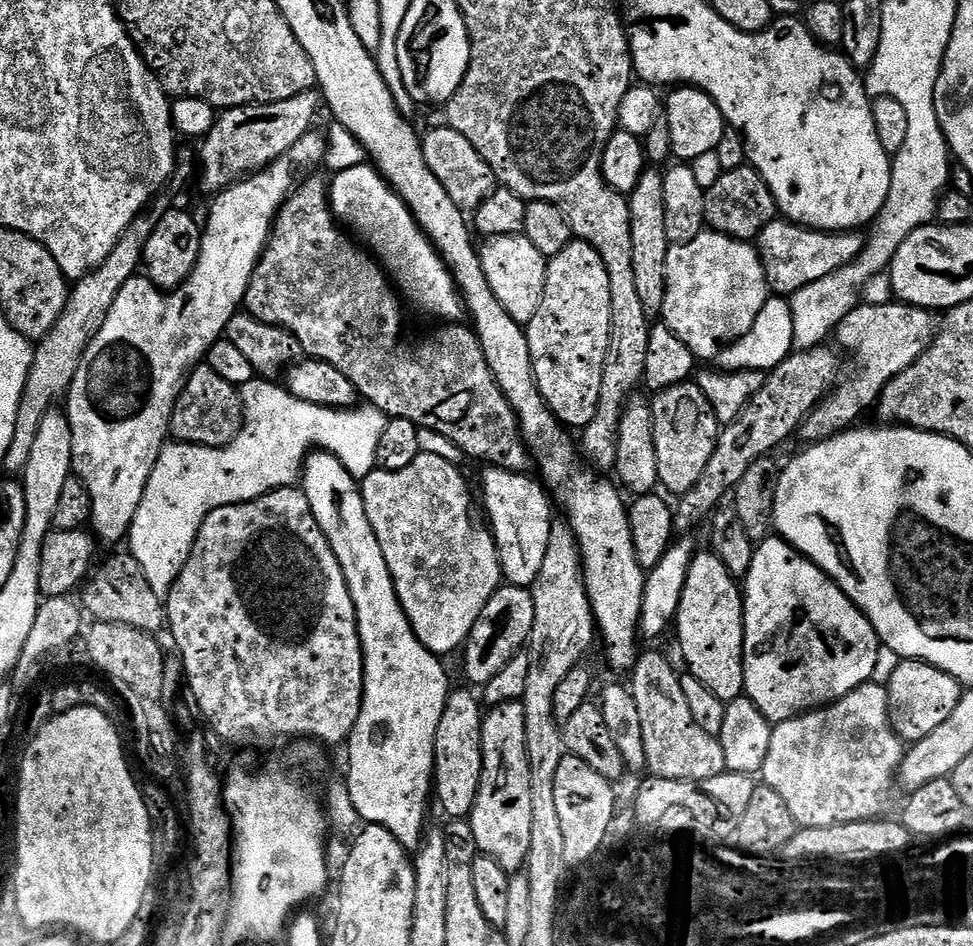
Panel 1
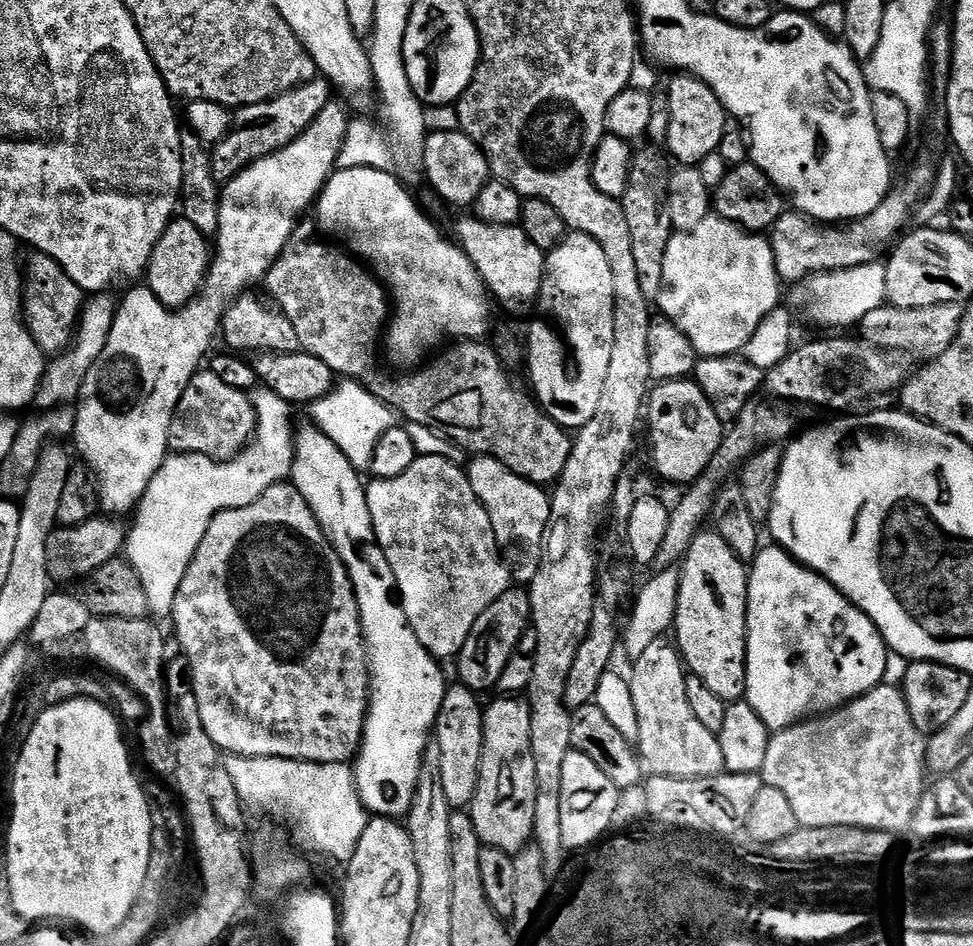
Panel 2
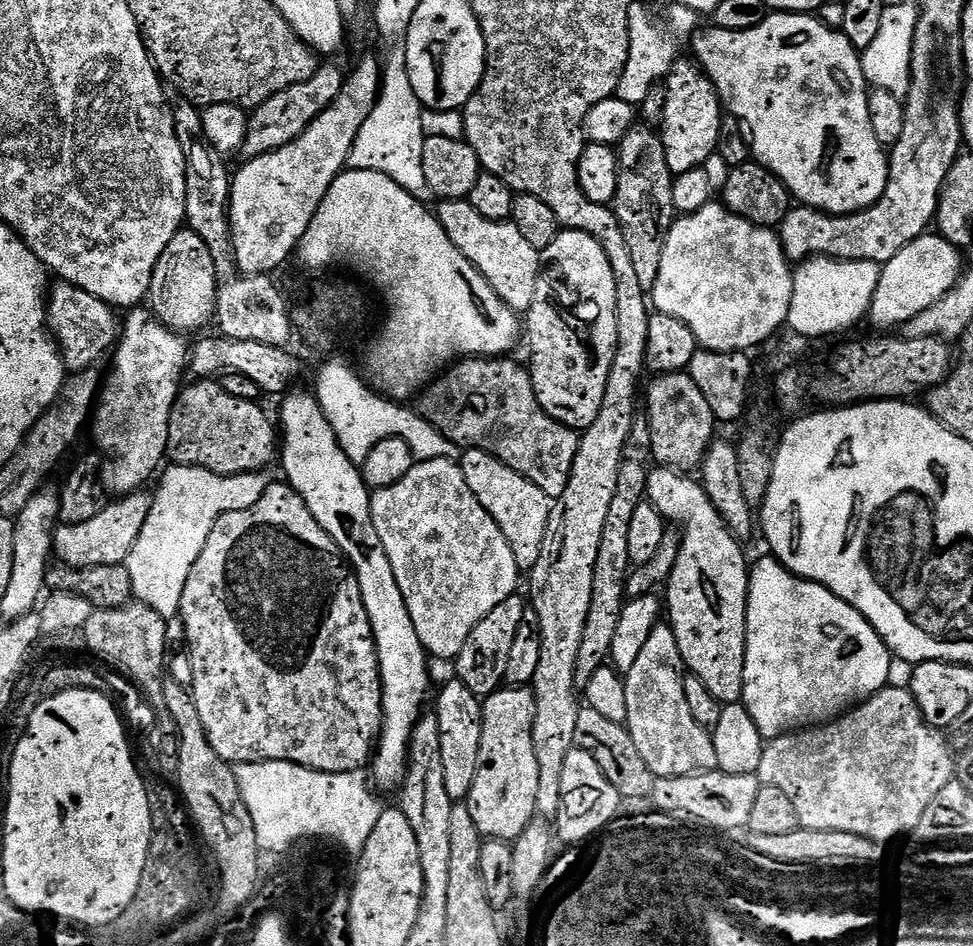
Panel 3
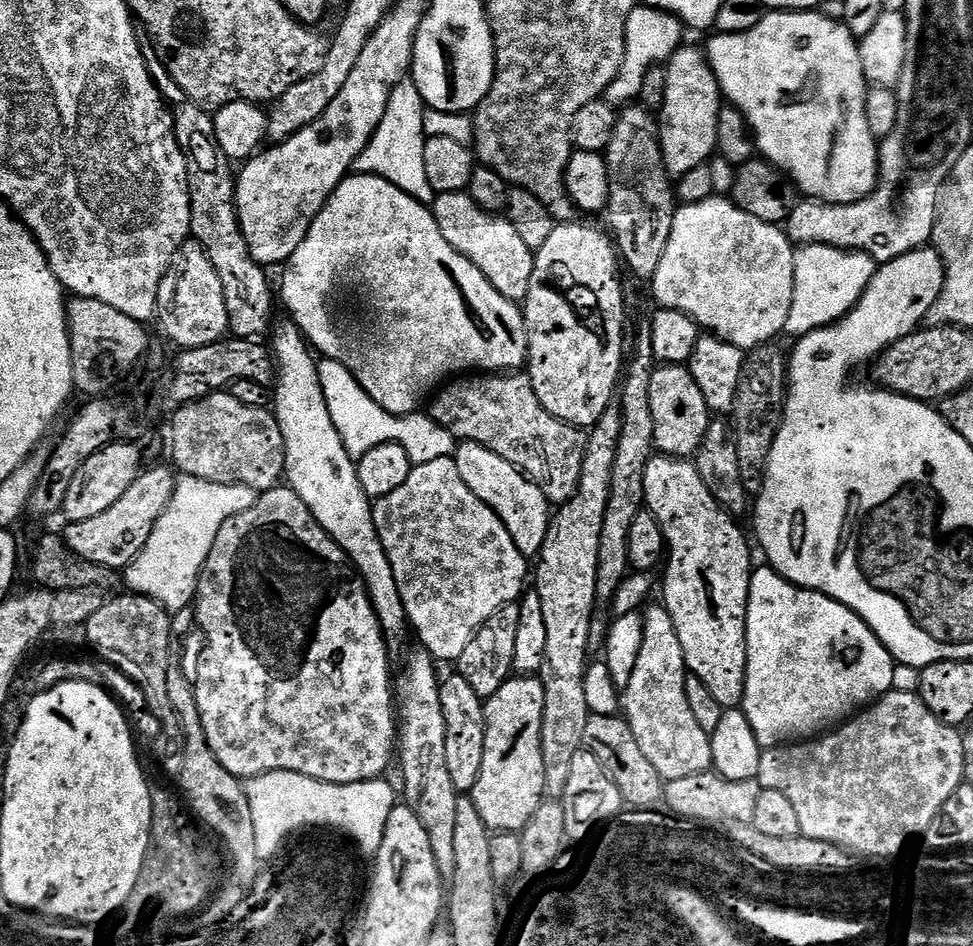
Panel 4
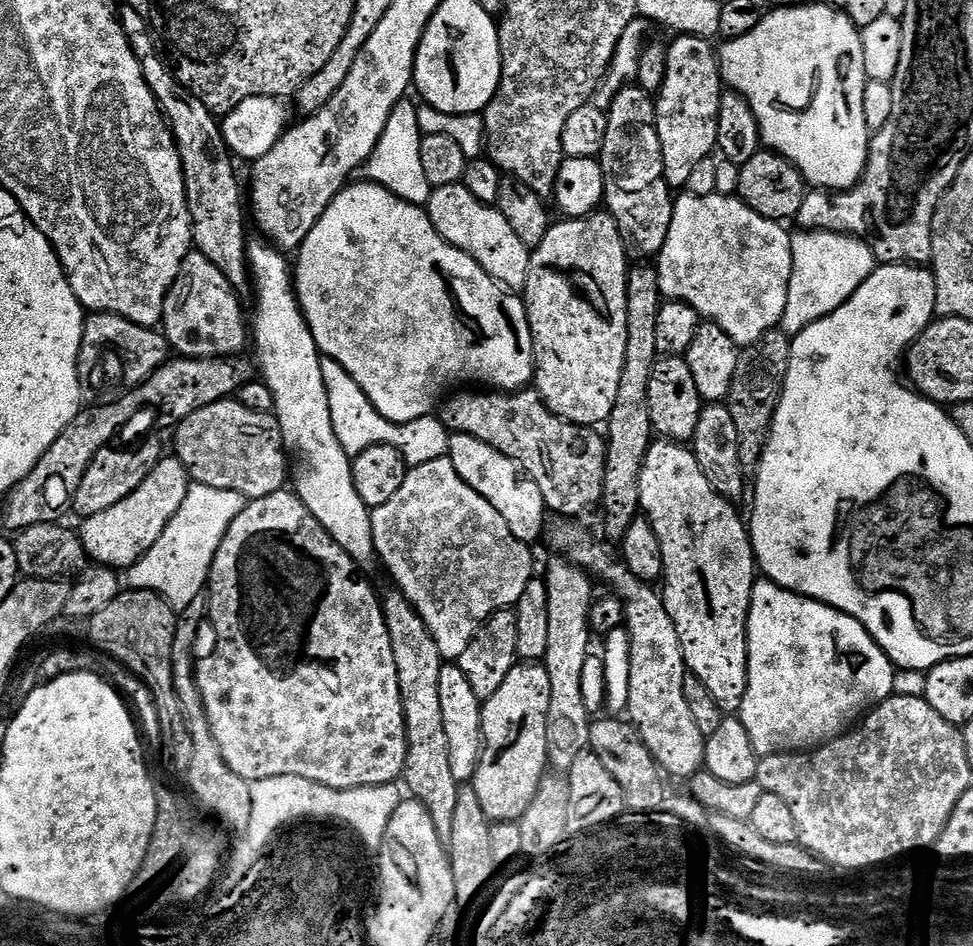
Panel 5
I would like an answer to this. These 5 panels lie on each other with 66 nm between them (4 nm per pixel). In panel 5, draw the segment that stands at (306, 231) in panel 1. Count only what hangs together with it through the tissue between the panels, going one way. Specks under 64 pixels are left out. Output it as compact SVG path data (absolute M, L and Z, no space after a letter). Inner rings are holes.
M460 390L449 395L443 401L438 415L442 423L455 434L461 432L470 438L478 438L478 442L486 442L486 446L494 446L506 458L516 460L531 480L538 482L538 490L542 490L542 498L549 513L557 512L560 516L580 516L591 504L599 505L604 499L602 482L606 470L605 437L600 436L595 427L583 424L572 424L556 416L544 405L544 399L535 390L518 392L501 392L499 390Z

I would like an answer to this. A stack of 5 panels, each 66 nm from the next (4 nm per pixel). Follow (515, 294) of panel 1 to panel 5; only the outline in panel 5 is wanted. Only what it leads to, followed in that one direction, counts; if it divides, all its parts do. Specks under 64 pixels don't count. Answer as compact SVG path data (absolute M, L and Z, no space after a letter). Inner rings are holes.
M463 182L432 189L432 197L428 199L426 211L430 222L434 222L434 230L447 244L462 250L491 280L508 290L523 290L528 281L528 271L532 261L532 253L514 234L514 229L506 223L506 218L495 206L478 202L470 190L466 190Z

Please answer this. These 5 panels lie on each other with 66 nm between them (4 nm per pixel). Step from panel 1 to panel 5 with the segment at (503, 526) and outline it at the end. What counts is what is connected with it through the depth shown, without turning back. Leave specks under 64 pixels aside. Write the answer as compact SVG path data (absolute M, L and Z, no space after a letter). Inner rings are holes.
M461 432L450 435L447 457L454 462L454 470L458 470L466 486L478 490L478 494L482 494L482 498L486 498L486 502L506 518L510 534L524 544L535 545L535 540L544 532L546 505L542 490L538 490L538 482L531 480L518 462L494 450L494 446L486 446L486 442L478 442L478 438L470 438Z

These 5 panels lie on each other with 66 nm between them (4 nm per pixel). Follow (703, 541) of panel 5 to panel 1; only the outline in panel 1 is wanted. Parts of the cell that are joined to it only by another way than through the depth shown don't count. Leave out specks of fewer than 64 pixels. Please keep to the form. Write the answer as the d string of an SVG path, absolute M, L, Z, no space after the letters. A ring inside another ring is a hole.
M711 550L697 551L689 566L689 574L686 578L685 588L681 594L681 604L678 606L674 621L674 632L680 639L680 652L688 663L687 671L698 682L702 682L712 691L718 694L725 702L736 700L745 695L744 690L744 598L741 585L737 577L731 576L726 566Z

